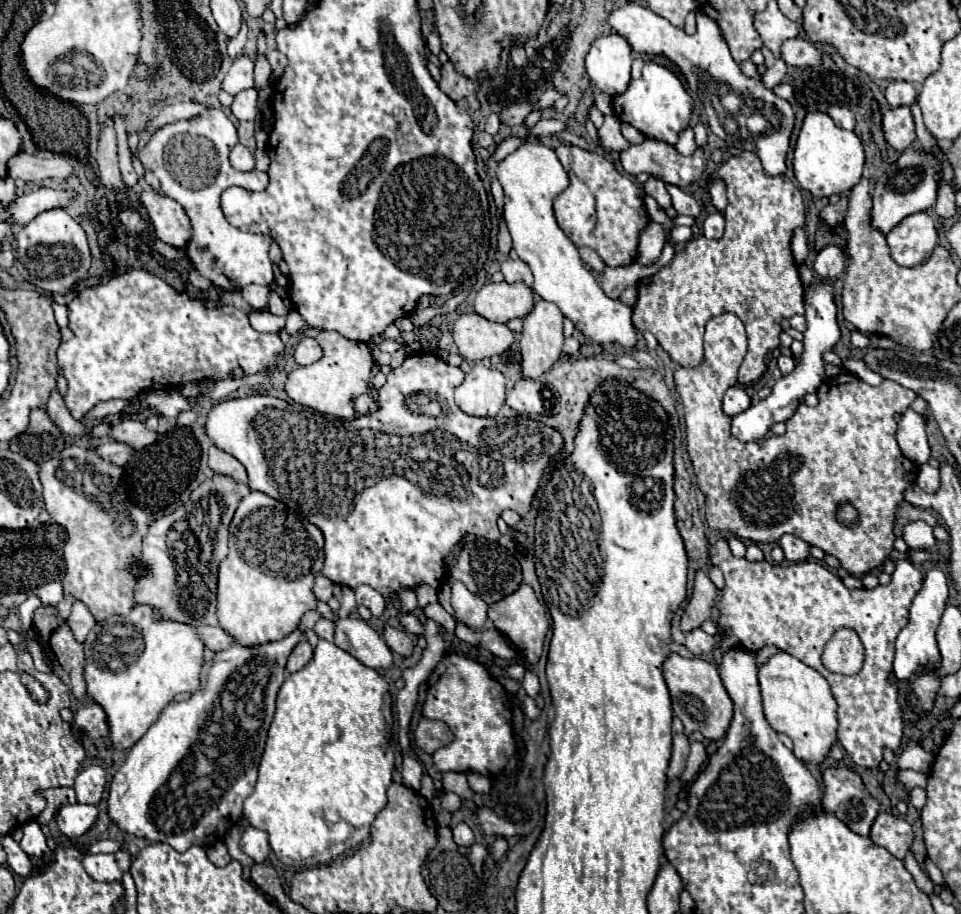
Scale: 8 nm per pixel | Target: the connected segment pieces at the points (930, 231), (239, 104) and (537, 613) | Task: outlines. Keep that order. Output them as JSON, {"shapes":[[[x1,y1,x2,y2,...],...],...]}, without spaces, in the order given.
{"shapes":[[[913,213,905,217,891,233,887,233,891,257,903,267,923,265,939,243,935,221,929,213]],[[245,89,245,91,237,93,235,101,231,105,231,111,239,121,255,119,257,113,259,113,259,109,257,109,257,89]],[[521,585,513,595,503,597,499,603,491,605,487,611,489,619,493,621,493,625,515,645,515,649,531,663,537,665,541,651,543,651,543,641,545,641,545,633,549,629,549,621,545,615,543,605,537,601,533,589,529,585]]]}

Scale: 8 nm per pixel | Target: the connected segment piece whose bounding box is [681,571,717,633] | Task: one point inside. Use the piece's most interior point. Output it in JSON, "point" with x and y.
{"point":[699,608]}

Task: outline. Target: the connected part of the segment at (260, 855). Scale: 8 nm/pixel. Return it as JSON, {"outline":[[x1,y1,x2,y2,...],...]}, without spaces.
{"outline":[[247,827,247,831,241,837,241,851,249,855,255,863,263,863,269,855,269,839,265,831,259,831,255,827]]}

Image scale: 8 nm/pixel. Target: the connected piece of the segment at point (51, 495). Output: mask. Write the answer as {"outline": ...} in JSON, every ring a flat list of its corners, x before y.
{"outline":[[71,445,59,459,55,457,41,463,39,477,49,515,55,523,65,527,69,535,63,547,67,563,63,579,65,595,75,595,83,601,97,621,109,615,127,615,135,605,135,563,141,555,141,541,149,529,149,517,127,497,123,467,103,461,93,449]]}

